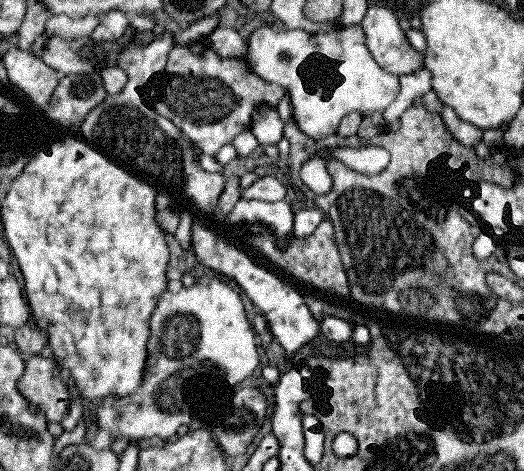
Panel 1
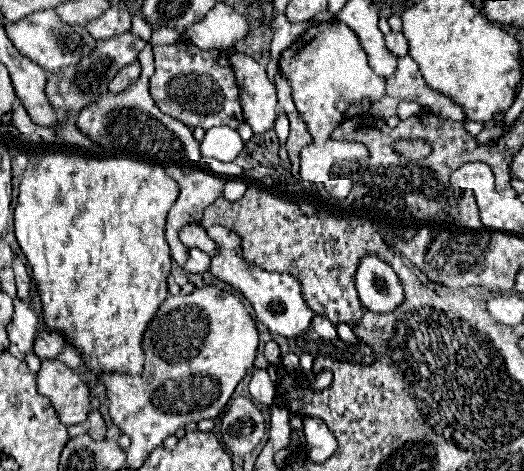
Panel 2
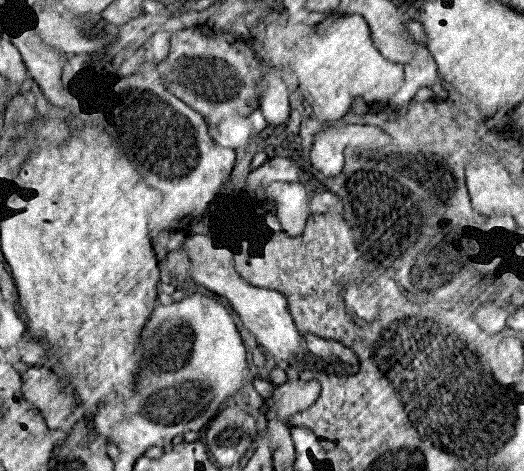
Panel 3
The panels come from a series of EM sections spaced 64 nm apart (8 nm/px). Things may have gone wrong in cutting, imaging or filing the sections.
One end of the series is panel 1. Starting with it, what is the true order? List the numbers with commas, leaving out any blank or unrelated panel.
1, 3, 2

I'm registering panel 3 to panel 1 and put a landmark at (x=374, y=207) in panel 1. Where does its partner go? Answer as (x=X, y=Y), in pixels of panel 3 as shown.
(x=383, y=189)

